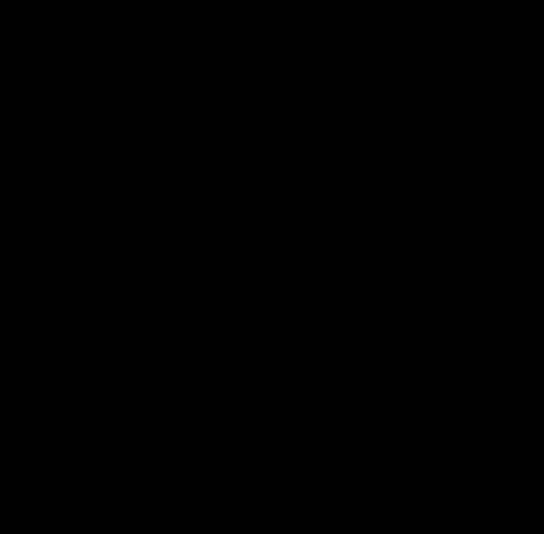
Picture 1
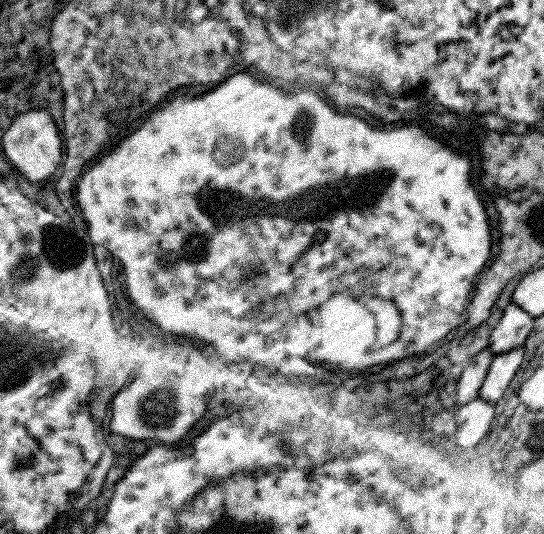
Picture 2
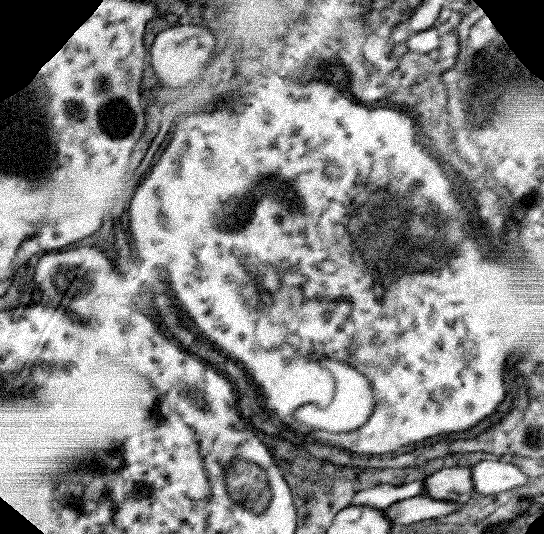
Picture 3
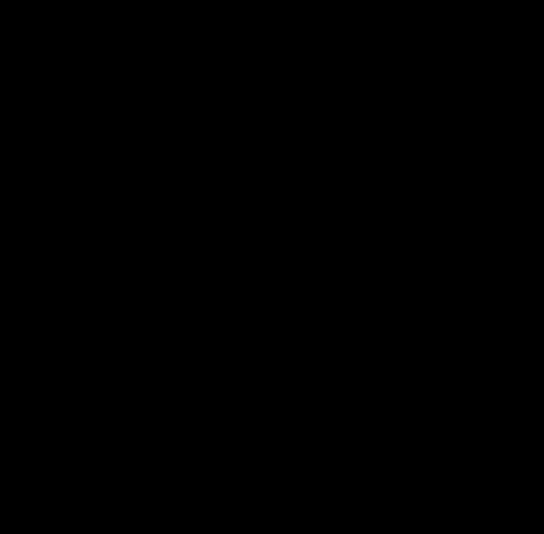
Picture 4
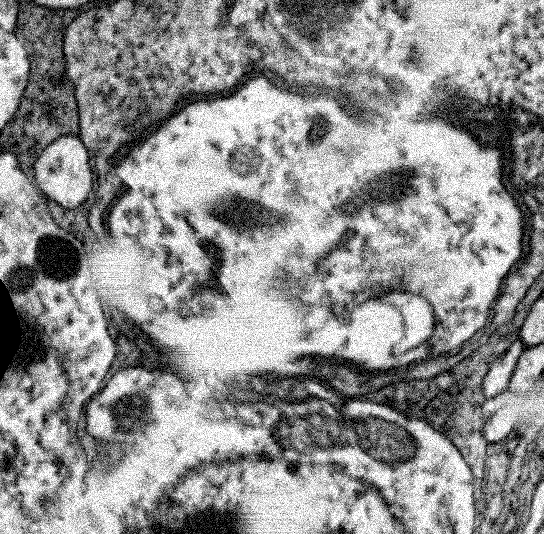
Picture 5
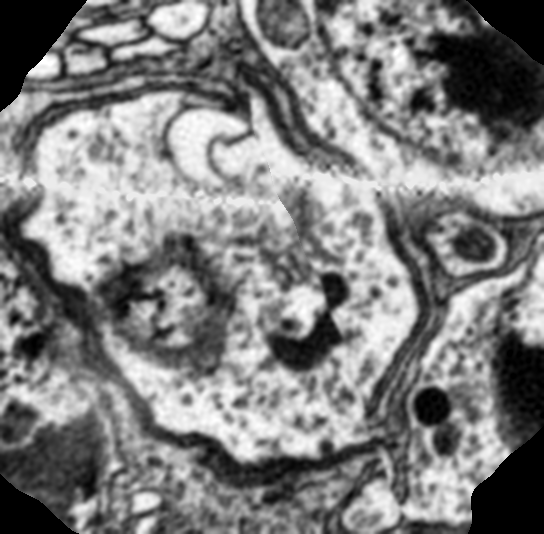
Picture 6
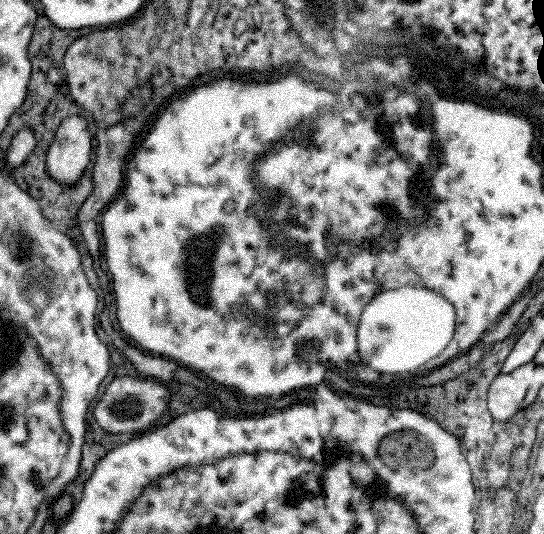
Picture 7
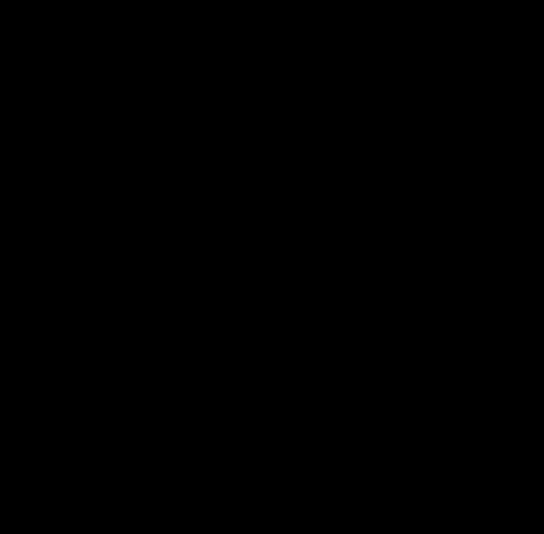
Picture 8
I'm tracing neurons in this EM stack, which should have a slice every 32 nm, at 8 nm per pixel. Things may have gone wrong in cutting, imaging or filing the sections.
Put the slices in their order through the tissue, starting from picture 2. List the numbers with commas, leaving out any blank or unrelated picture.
2, 5, 3, 6, 7

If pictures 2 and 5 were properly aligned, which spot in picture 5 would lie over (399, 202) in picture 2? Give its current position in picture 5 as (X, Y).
(425, 199)

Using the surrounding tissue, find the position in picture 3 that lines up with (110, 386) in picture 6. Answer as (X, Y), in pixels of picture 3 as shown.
(457, 157)

